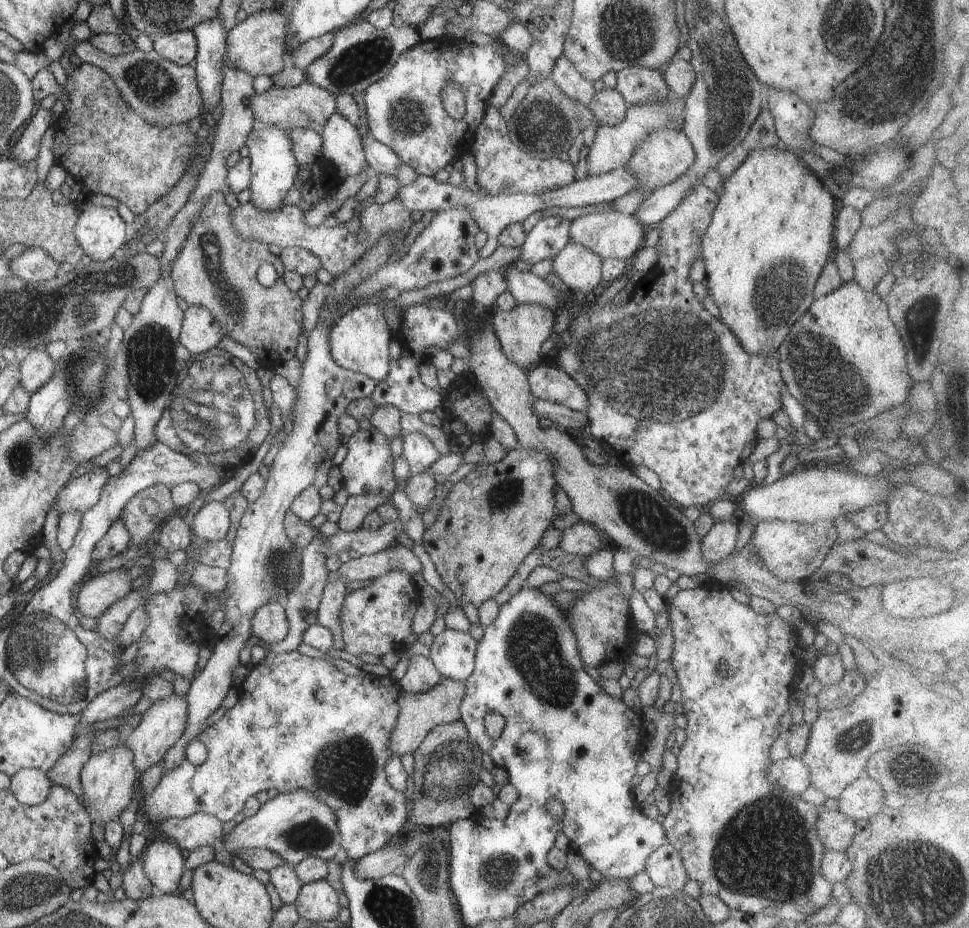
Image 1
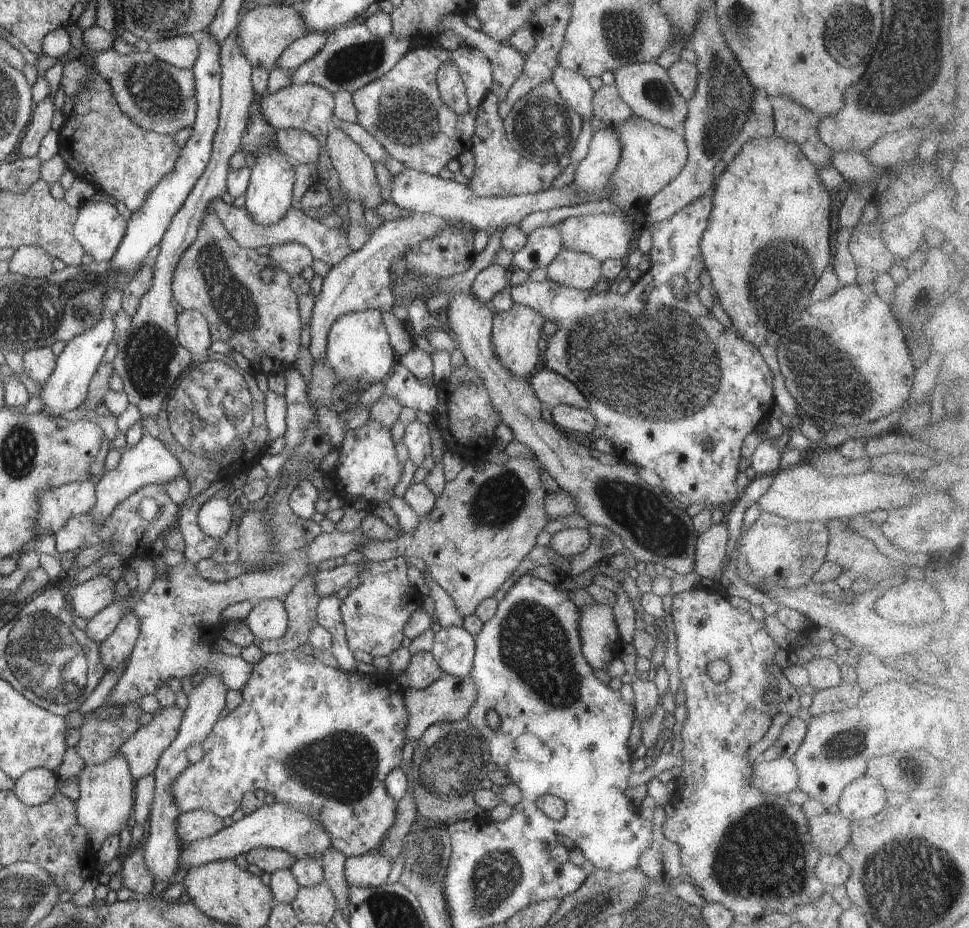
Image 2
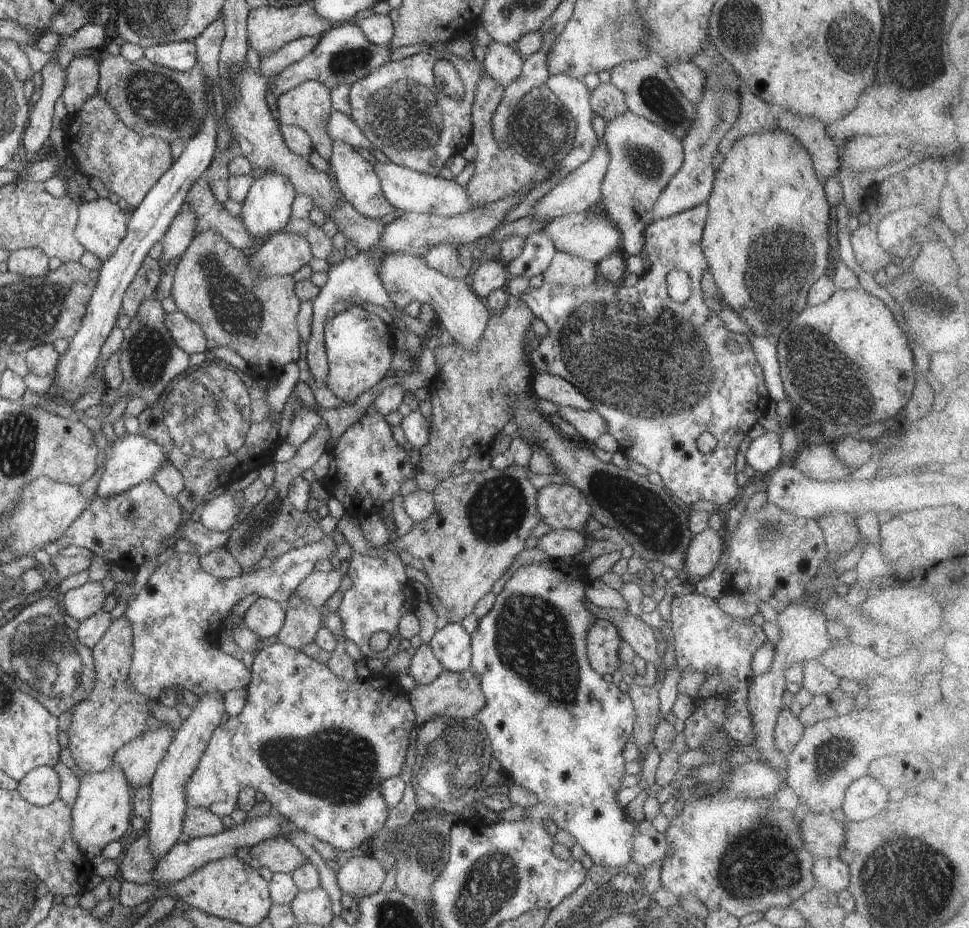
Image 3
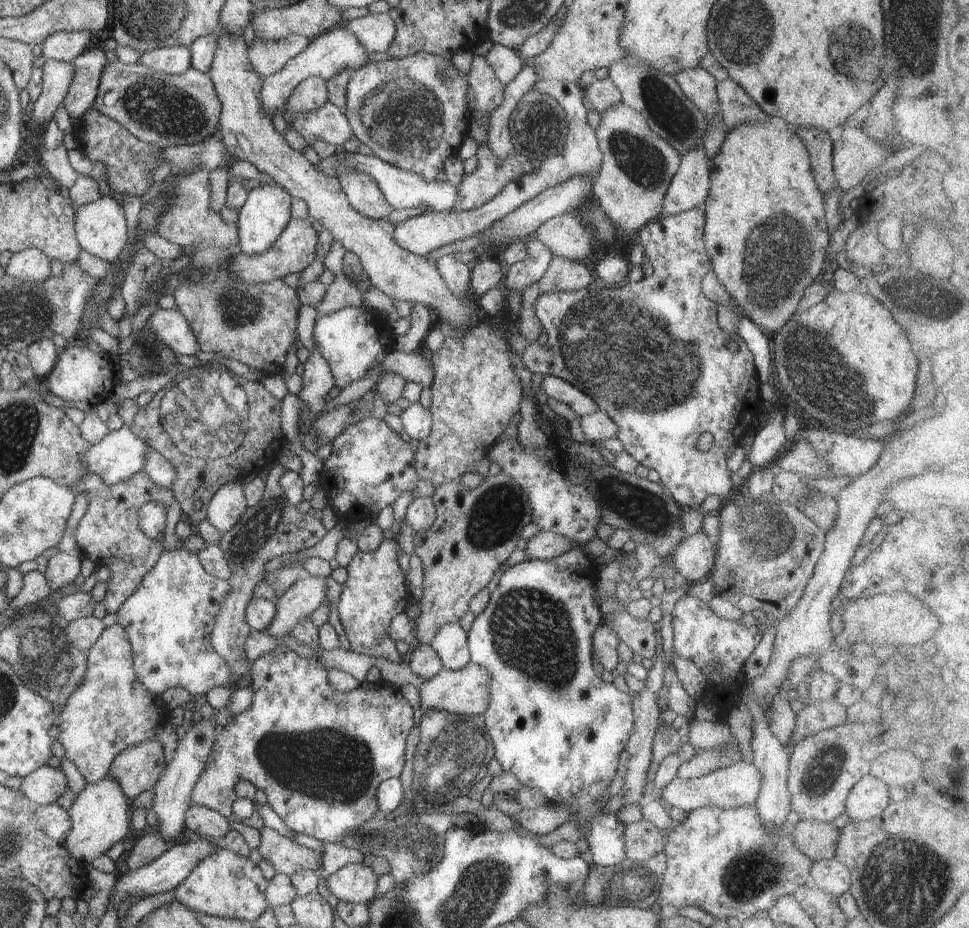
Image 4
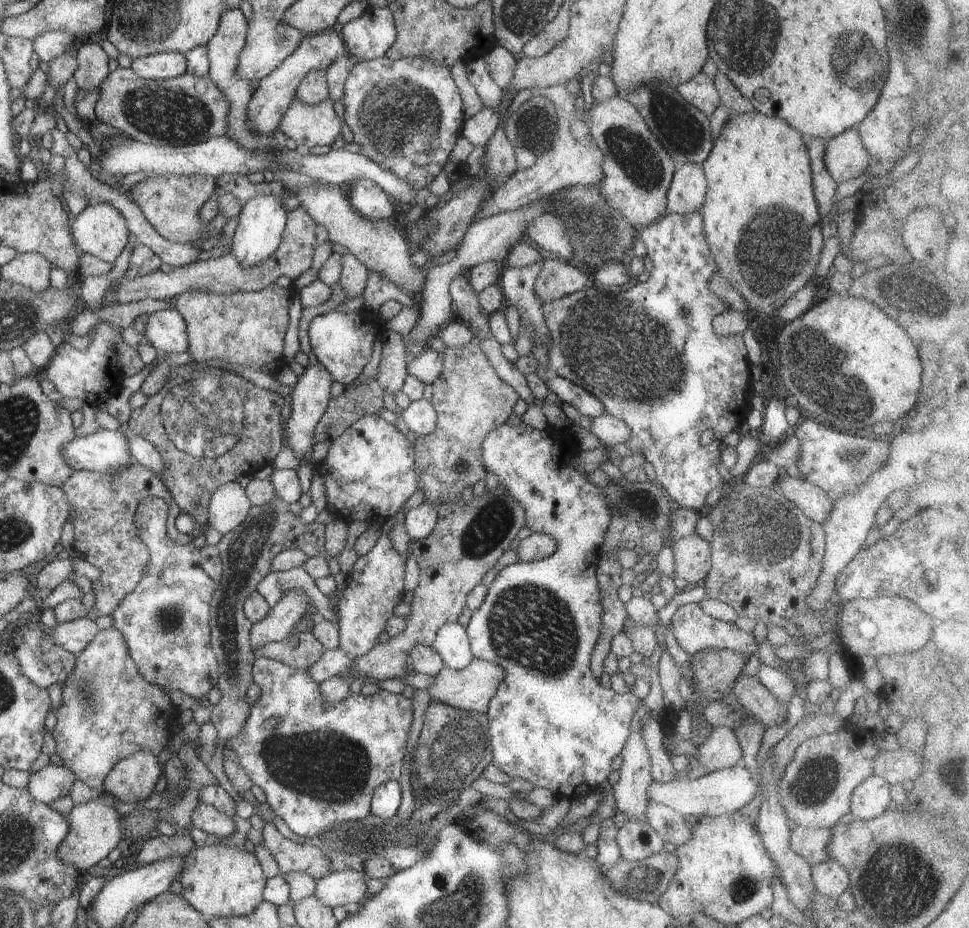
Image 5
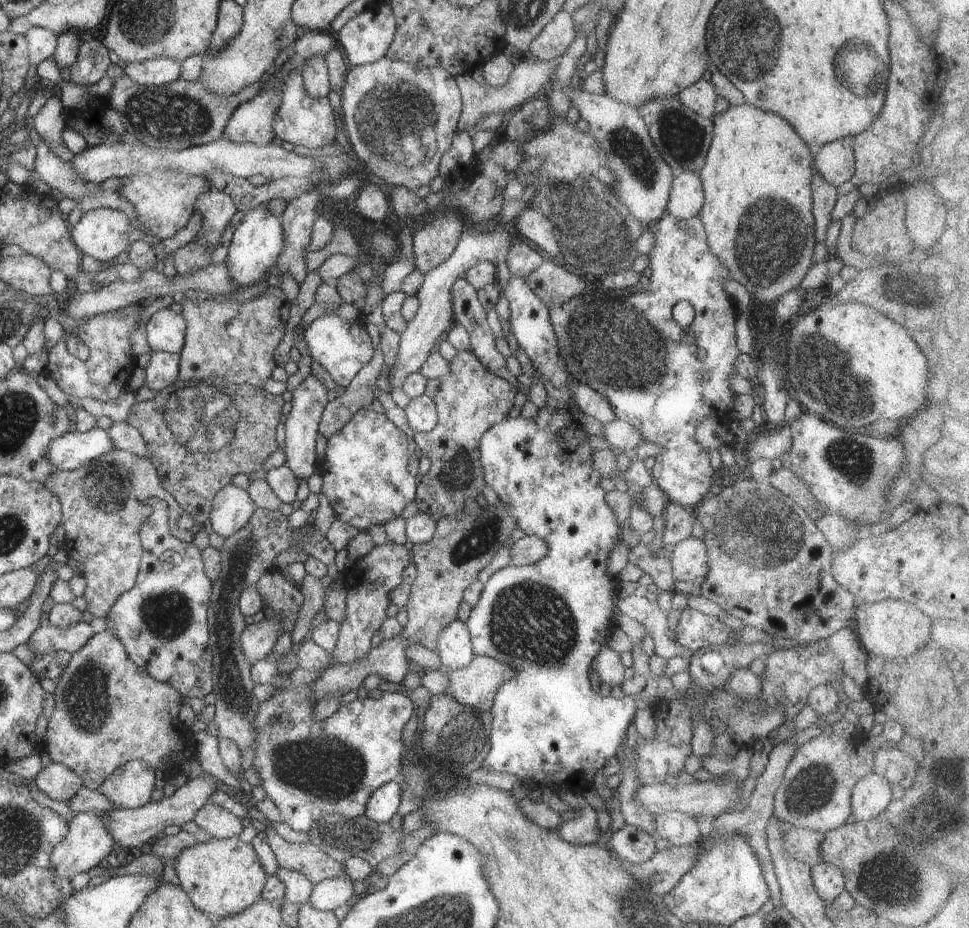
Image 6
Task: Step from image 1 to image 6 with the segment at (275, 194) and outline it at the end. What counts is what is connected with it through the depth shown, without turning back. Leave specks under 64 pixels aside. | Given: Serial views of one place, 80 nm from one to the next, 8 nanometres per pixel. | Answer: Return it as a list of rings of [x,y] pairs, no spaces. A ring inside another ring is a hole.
[[[263,205],[247,211],[234,232],[225,258],[229,278],[233,283],[238,287],[256,285],[278,262],[283,251],[284,236],[280,216],[271,214]]]

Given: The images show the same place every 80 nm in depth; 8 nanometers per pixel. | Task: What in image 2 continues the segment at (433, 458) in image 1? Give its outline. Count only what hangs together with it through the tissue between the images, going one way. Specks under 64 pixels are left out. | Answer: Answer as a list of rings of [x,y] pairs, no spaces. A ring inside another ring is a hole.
[[[415,419],[408,426],[405,426],[403,441],[406,445],[409,459],[416,466],[431,463],[432,440],[426,423]]]

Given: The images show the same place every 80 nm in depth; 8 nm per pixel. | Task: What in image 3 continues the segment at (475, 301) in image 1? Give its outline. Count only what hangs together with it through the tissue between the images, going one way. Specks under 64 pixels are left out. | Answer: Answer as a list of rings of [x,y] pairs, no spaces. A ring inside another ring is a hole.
[[[498,260],[480,261],[469,277],[471,289],[483,299],[493,290],[507,287],[509,279],[507,268]]]

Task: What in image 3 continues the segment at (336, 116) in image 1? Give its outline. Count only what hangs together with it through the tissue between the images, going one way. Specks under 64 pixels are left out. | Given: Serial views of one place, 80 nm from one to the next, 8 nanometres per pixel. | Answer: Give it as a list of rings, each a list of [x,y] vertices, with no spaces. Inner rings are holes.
[[[333,141],[329,166],[335,175],[335,183],[343,197],[362,215],[379,219],[394,211],[395,208],[386,200],[376,171],[370,162],[364,159],[353,146],[340,141]]]

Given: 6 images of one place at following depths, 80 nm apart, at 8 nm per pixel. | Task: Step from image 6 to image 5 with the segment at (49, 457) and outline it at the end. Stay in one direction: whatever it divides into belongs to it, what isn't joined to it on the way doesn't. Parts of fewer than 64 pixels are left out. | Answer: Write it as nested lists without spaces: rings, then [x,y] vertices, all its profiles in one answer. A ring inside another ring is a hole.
[[[98,429],[88,436],[76,437],[61,450],[75,470],[88,469],[101,473],[117,473],[134,460],[127,438],[118,431]]]

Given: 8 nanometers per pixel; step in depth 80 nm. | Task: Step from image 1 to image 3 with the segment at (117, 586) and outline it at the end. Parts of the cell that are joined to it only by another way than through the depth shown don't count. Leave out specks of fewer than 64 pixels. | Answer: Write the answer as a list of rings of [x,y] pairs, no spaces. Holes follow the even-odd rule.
[[[89,581],[66,592],[62,598],[62,608],[68,616],[83,621],[102,610],[106,597],[101,582]]]

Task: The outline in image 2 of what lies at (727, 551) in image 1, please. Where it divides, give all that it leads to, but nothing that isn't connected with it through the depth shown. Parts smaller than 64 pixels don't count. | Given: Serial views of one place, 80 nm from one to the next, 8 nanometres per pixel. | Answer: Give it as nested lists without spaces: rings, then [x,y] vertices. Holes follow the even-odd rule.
[[[713,524],[698,536],[695,544],[695,565],[693,571],[701,578],[719,578],[726,546],[728,546],[726,524]]]

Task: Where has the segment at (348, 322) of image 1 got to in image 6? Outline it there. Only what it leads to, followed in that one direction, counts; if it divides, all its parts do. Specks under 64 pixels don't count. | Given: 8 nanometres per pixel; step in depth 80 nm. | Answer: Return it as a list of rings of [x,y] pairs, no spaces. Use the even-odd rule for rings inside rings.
[[[332,313],[316,318],[303,330],[303,334],[310,358],[326,368],[339,389],[345,389],[360,369],[372,360],[374,354],[372,341],[364,324],[348,323]]]

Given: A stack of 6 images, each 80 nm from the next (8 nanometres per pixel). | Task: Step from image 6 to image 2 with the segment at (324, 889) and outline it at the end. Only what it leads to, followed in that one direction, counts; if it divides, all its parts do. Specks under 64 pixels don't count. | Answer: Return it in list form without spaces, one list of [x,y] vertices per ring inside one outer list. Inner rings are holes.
[[[368,851],[345,860],[344,876],[350,887],[378,888],[386,883],[394,859],[380,852]]]

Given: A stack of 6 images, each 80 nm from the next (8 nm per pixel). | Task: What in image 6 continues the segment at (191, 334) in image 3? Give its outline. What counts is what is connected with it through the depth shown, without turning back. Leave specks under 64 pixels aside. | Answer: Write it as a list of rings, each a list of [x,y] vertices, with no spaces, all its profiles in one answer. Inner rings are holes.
[[[166,307],[165,309],[157,310],[152,314],[151,318],[146,322],[145,336],[149,348],[153,351],[166,351],[167,353],[179,354],[185,343],[185,330],[187,322],[182,313],[177,314],[175,311]]]

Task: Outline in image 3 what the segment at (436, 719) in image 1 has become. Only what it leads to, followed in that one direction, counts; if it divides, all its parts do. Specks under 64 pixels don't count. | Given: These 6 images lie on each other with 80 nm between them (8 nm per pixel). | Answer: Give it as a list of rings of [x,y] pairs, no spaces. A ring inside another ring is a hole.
[[[472,667],[461,673],[442,671],[436,680],[427,685],[416,685],[407,693],[415,712],[415,721],[422,726],[427,720],[446,715],[453,719],[474,718],[487,703],[487,698],[480,686],[480,677]]]

